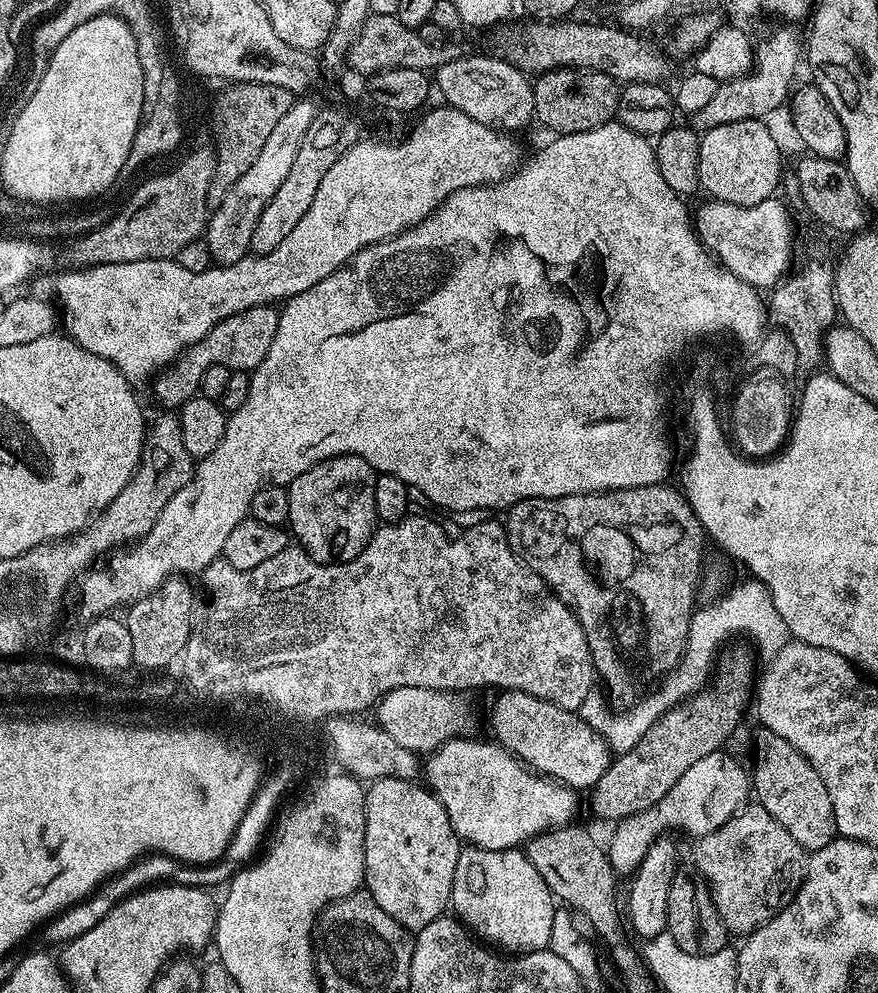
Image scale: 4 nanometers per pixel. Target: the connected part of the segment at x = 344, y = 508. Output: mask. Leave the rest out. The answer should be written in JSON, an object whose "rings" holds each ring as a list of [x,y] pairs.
{"rings":[[[337,454],[321,464],[315,464],[306,474],[298,474],[294,482],[287,485],[290,498],[290,518],[287,527],[295,543],[304,548],[314,559],[323,564],[338,564],[341,560],[352,560],[370,542],[378,527],[374,510],[374,482],[377,473],[361,456]]]}

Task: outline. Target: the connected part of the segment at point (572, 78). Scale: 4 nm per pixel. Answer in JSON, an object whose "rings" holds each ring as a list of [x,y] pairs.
{"rings":[[[555,68],[553,72],[541,72],[535,77],[532,89],[534,90],[534,106],[536,107],[535,119],[541,120],[548,128],[553,128],[553,133],[563,134],[566,132],[585,132],[586,130],[594,130],[598,126],[609,123],[616,115],[616,107],[620,101],[621,85],[610,79],[606,74],[595,72],[594,70],[586,70],[585,68]]]}

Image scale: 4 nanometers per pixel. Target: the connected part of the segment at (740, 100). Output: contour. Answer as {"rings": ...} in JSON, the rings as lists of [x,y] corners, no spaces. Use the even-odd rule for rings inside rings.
{"rings":[[[780,26],[784,28],[776,28],[773,32],[765,34],[761,40],[757,39],[754,44],[754,63],[751,72],[734,78],[733,80],[723,81],[718,90],[718,94],[714,94],[714,98],[710,98],[710,102],[706,106],[702,106],[702,110],[694,113],[694,124],[697,129],[707,130],[714,126],[726,126],[726,122],[742,122],[743,120],[764,120],[768,118],[775,108],[782,109],[785,107],[786,101],[790,96],[790,89],[793,87],[792,79],[796,76],[796,67],[802,64],[802,36],[795,32],[795,27]]]}

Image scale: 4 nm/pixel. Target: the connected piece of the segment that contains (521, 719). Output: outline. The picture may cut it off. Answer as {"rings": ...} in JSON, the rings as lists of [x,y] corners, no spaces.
{"rings":[[[501,691],[492,704],[492,732],[495,743],[512,753],[532,772],[557,780],[573,790],[591,790],[606,774],[614,756],[610,745],[600,733],[576,712],[566,710],[554,702],[534,698],[525,692]]]}

